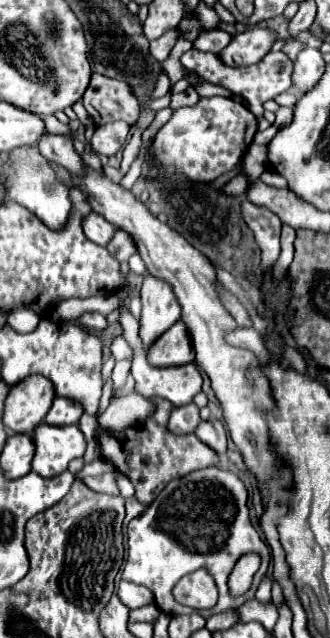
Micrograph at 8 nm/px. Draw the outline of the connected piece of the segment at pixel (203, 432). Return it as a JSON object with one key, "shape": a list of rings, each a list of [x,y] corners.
{"shape":[[[210,419],[210,421],[202,421],[196,429],[196,437],[206,443],[210,449],[214,449],[218,455],[226,453],[226,429],[220,421]]]}

